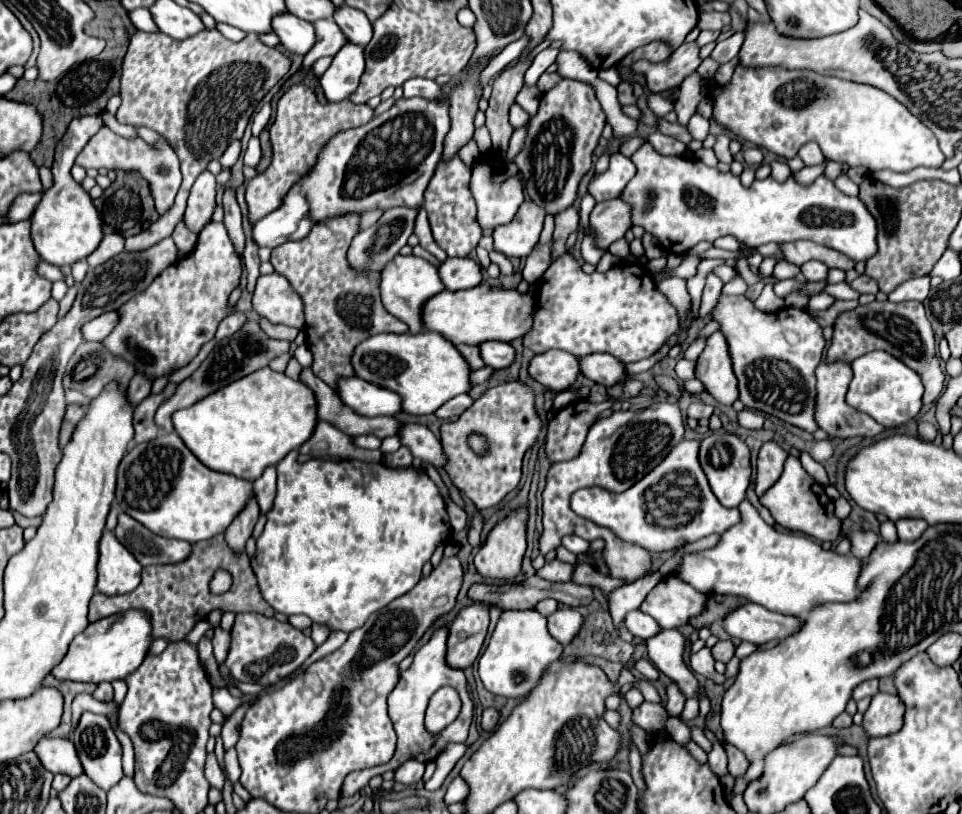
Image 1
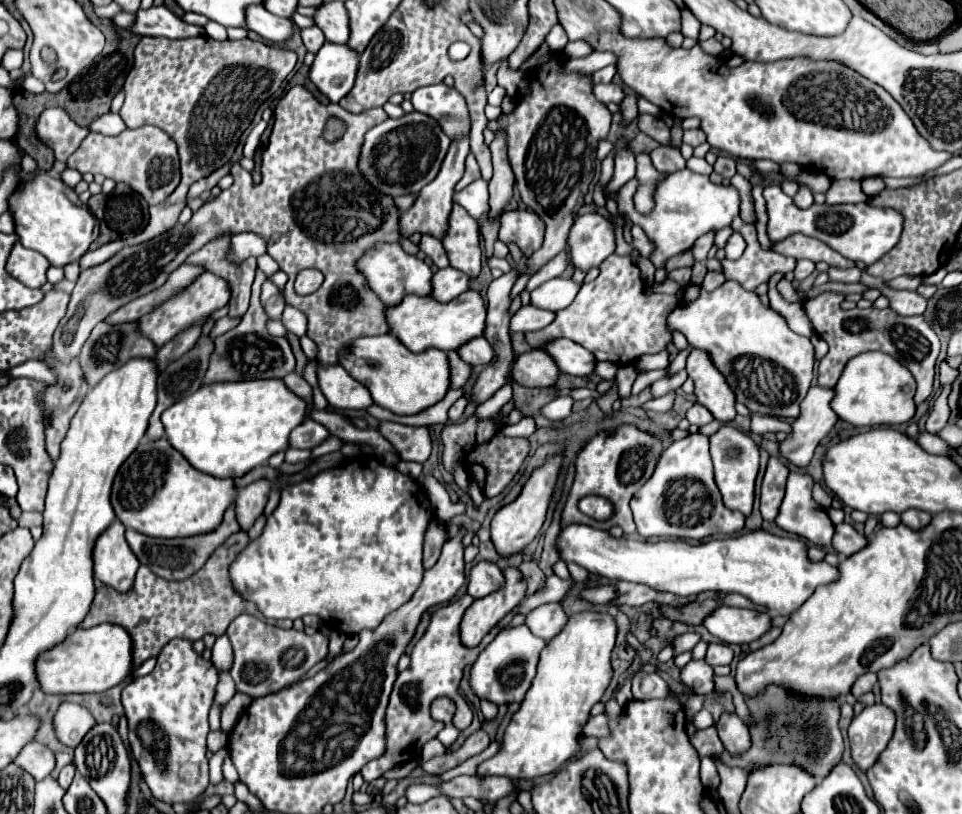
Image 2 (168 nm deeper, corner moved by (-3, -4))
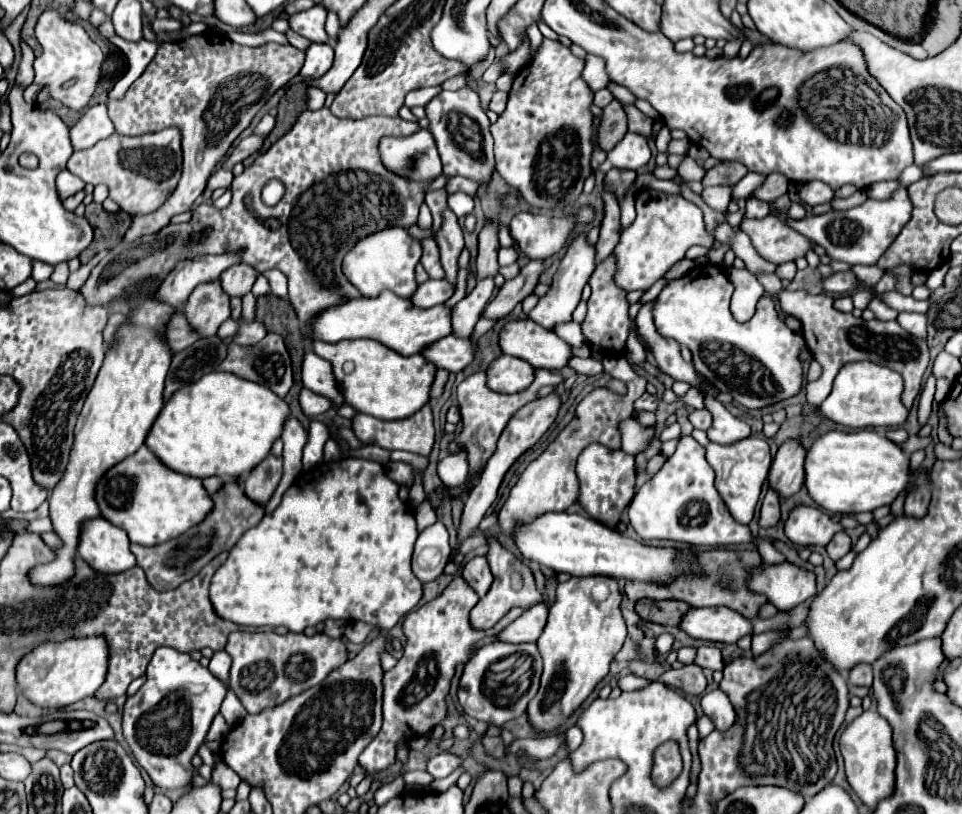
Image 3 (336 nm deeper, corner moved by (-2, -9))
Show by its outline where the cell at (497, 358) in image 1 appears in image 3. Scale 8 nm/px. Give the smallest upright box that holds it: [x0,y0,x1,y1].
[421,335,475,373]

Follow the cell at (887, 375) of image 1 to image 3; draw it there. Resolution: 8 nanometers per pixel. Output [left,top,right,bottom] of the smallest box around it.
[819,361,907,429]

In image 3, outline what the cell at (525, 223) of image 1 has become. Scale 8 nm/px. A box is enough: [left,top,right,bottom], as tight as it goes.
[511,213,575,259]

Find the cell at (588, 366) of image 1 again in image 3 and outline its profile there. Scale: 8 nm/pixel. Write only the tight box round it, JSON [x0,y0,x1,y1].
[499,319,573,369]

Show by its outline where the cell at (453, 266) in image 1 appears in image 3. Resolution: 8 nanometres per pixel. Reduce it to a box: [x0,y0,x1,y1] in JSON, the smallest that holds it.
[409,279,453,309]

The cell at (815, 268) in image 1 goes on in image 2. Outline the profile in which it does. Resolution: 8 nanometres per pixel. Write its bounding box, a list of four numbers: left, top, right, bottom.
[794,260,816,280]

